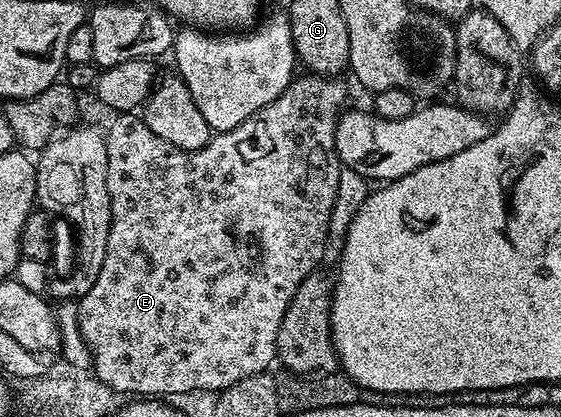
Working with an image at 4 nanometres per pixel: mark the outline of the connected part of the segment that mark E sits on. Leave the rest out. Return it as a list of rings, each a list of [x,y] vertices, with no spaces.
[[[305,72],[304,77],[301,75],[293,76],[292,81],[286,87],[286,91],[282,91],[282,95],[278,95],[278,99],[274,99],[274,103],[266,103],[266,107],[262,107],[262,111],[258,111],[256,116],[246,119],[246,123],[238,123],[238,127],[234,127],[225,133],[216,133],[206,143],[206,147],[202,147],[198,151],[182,151],[178,147],[174,147],[174,143],[166,143],[166,139],[154,135],[154,131],[150,131],[150,127],[146,127],[143,116],[137,115],[135,112],[122,113],[113,116],[112,126],[106,129],[104,133],[104,142],[106,143],[106,183],[110,191],[110,207],[112,208],[112,222],[110,223],[110,235],[106,239],[106,259],[102,259],[102,271],[98,271],[98,279],[94,279],[94,287],[90,287],[90,291],[86,291],[86,295],[79,298],[78,307],[75,306],[74,312],[76,322],[80,328],[82,339],[86,343],[86,347],[92,356],[92,364],[90,366],[93,373],[96,373],[98,379],[102,383],[115,391],[119,395],[125,393],[136,393],[140,399],[168,399],[171,393],[192,393],[195,389],[213,389],[219,391],[230,387],[234,383],[238,383],[242,379],[246,379],[250,375],[258,375],[259,373],[269,372],[277,360],[276,355],[276,339],[278,337],[278,327],[282,325],[282,315],[286,313],[286,307],[290,305],[290,299],[294,299],[294,291],[298,291],[298,287],[302,283],[302,279],[306,279],[306,275],[317,272],[320,260],[324,257],[324,244],[330,241],[328,228],[330,227],[330,211],[334,211],[334,195],[338,195],[338,175],[341,171],[340,157],[336,154],[336,144],[334,143],[334,135],[336,134],[336,118],[344,112],[348,97],[348,89],[336,77],[321,77],[318,73]]]

